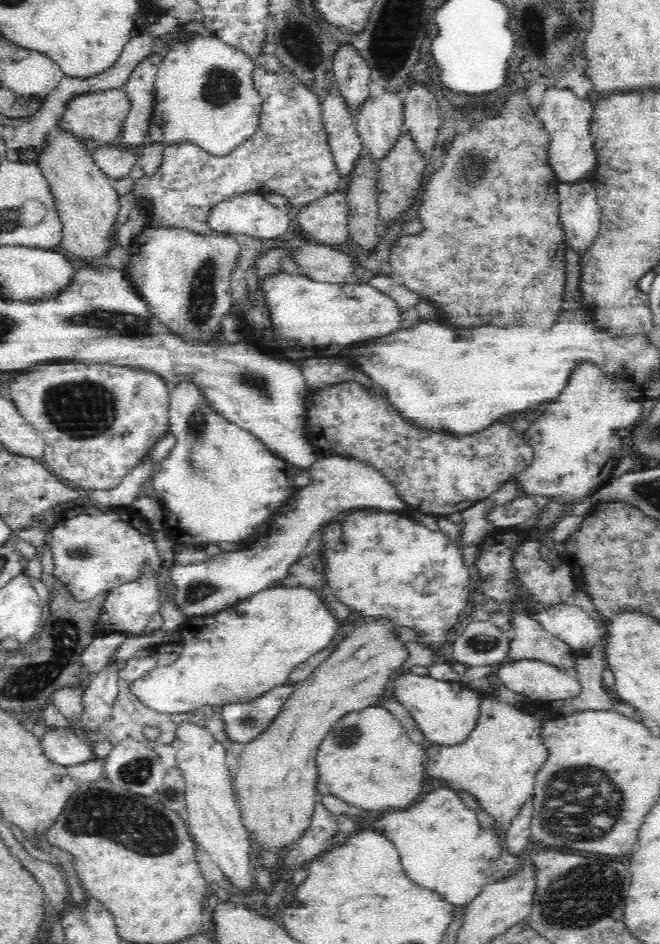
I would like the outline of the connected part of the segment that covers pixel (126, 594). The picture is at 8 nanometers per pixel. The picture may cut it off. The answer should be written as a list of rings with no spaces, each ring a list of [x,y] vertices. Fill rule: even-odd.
[[[144,563],[136,580],[126,582],[126,584],[108,590],[108,596],[104,600],[102,612],[98,616],[98,625],[100,625],[98,632],[116,630],[124,632],[128,636],[144,634],[150,617],[154,616],[156,612],[161,612],[162,605],[156,571],[150,567],[150,563]]]

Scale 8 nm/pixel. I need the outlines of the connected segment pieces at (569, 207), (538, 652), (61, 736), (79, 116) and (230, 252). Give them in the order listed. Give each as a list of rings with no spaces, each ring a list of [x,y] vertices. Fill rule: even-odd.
[[[584,180],[574,184],[562,182],[557,193],[565,244],[581,257],[594,244],[601,226],[595,190]]]
[[[516,614],[512,618],[514,638],[509,642],[506,662],[538,660],[559,669],[576,669],[578,655],[564,641],[546,633],[537,620],[526,614]]]
[[[66,726],[48,727],[41,738],[41,747],[48,758],[64,767],[97,758],[94,744]]]
[[[125,89],[104,90],[104,92],[88,92],[76,96],[68,102],[62,118],[58,120],[57,127],[74,132],[84,142],[95,141],[99,144],[115,144],[120,136],[120,126],[128,112],[128,99]]]
[[[167,226],[146,227],[134,238],[130,246],[130,262],[125,274],[134,285],[135,292],[146,303],[149,316],[156,318],[180,341],[191,344],[212,344],[222,331],[222,318],[226,318],[232,307],[230,297],[231,277],[239,264],[242,248],[234,236],[214,232],[208,236],[190,232],[183,228]]]

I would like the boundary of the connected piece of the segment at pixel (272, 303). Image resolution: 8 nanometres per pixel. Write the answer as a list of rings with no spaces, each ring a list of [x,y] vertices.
[[[282,271],[266,276],[259,286],[266,302],[274,341],[289,346],[294,352],[302,354],[304,359],[336,356],[356,342],[389,336],[402,322],[396,303],[368,282],[322,283]]]

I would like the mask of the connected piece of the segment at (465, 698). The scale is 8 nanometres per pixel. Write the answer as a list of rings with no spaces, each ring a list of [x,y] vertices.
[[[411,672],[399,674],[393,685],[394,696],[413,716],[426,742],[437,746],[452,747],[468,741],[480,718],[483,695],[479,692],[471,689],[464,682],[453,684],[450,681],[434,680],[428,675]]]

